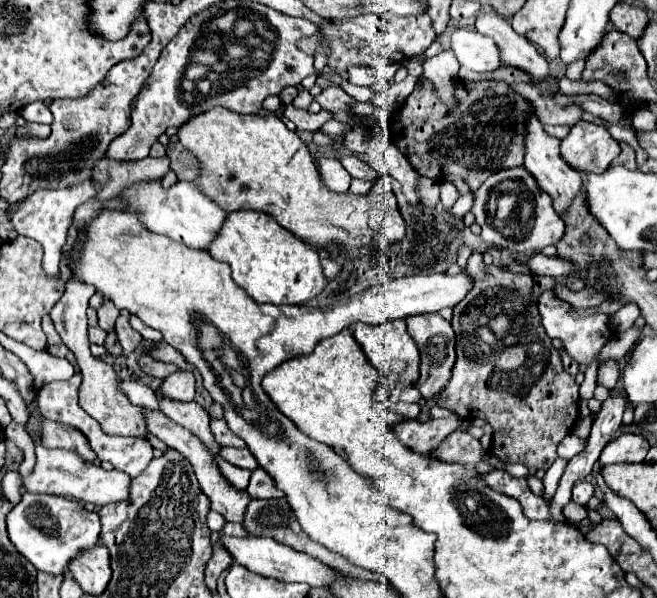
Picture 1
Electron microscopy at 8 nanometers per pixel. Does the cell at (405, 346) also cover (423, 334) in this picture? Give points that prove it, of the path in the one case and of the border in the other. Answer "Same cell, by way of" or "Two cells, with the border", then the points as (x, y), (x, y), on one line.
Two cells, with the border (405, 319), (408, 332), (410, 333), (410, 336), (412, 336), (412, 338), (416, 341), (420, 353), (418, 390), (420, 391), (421, 397)

